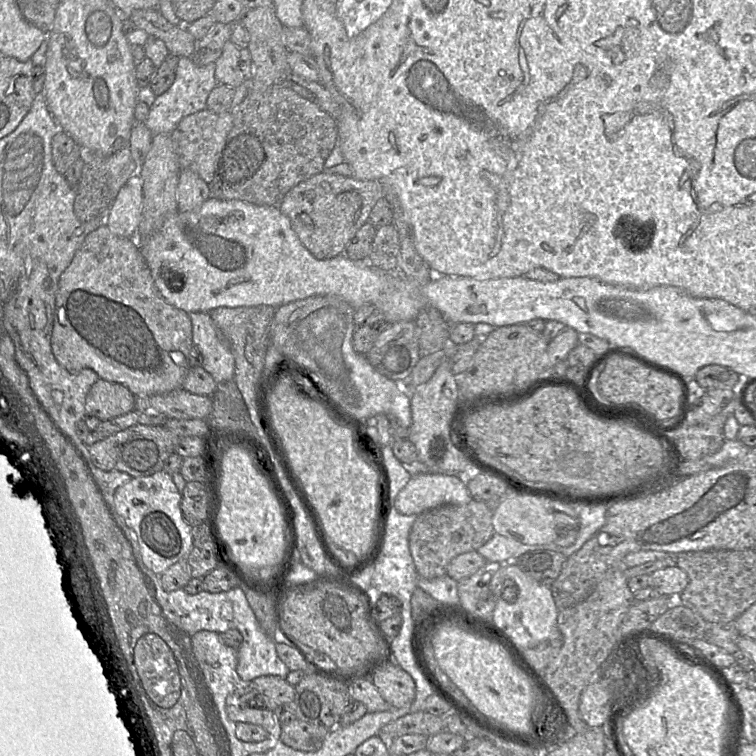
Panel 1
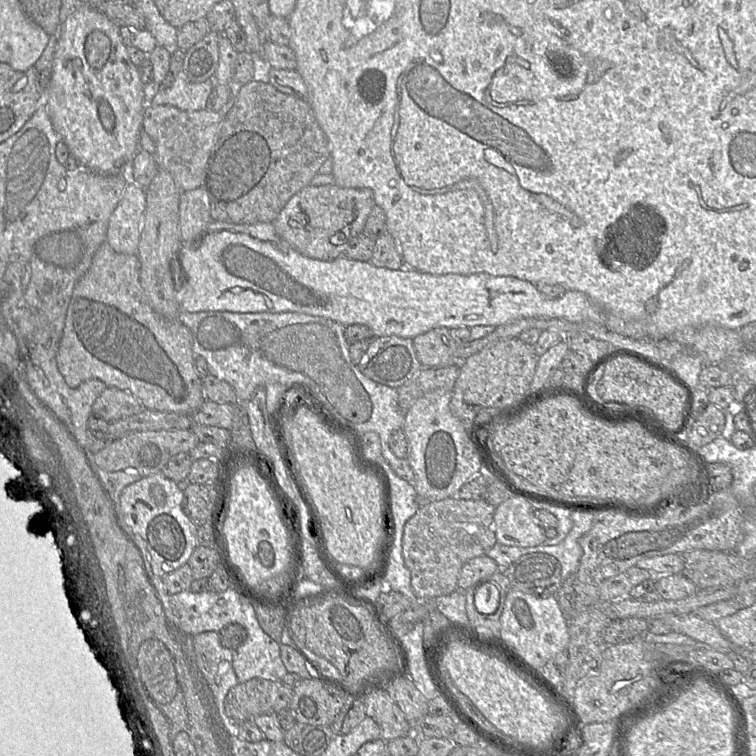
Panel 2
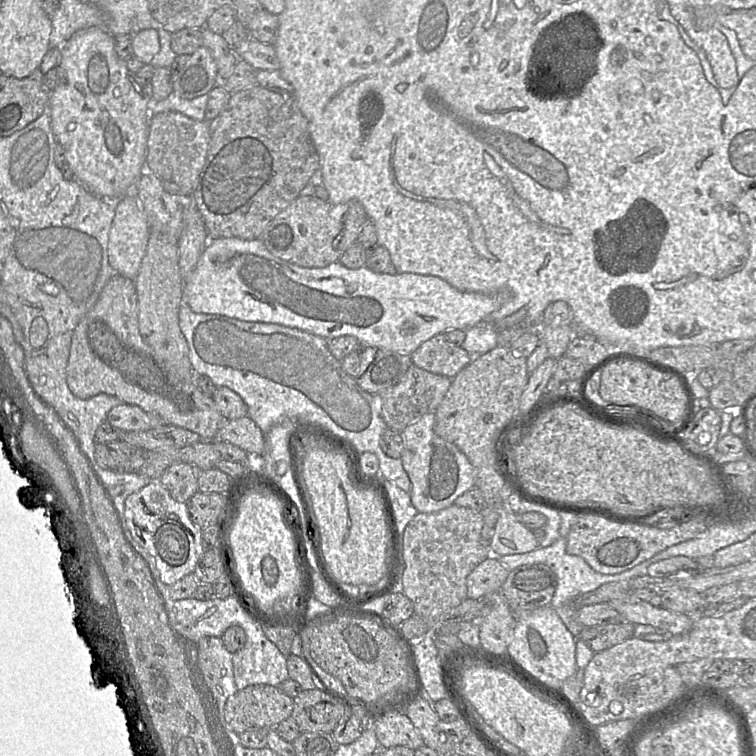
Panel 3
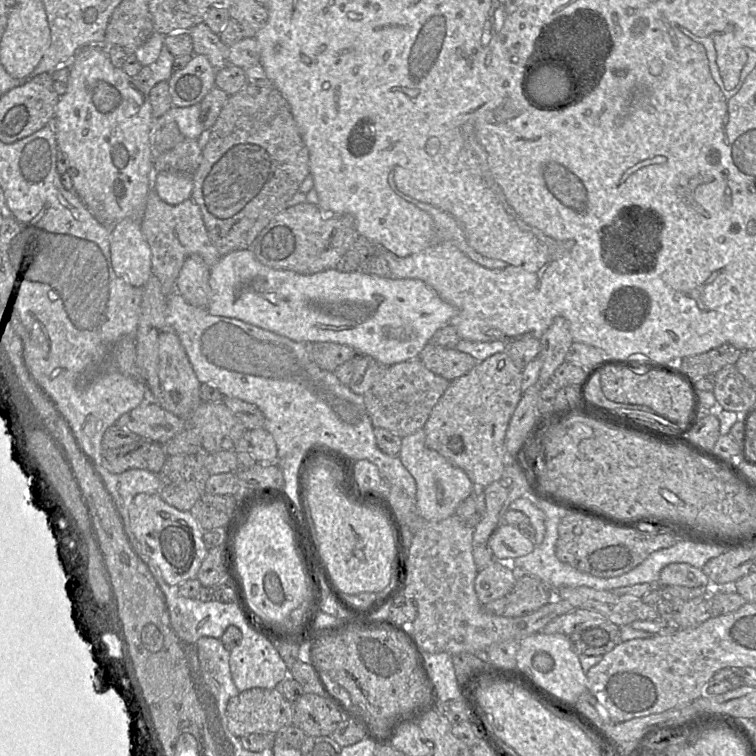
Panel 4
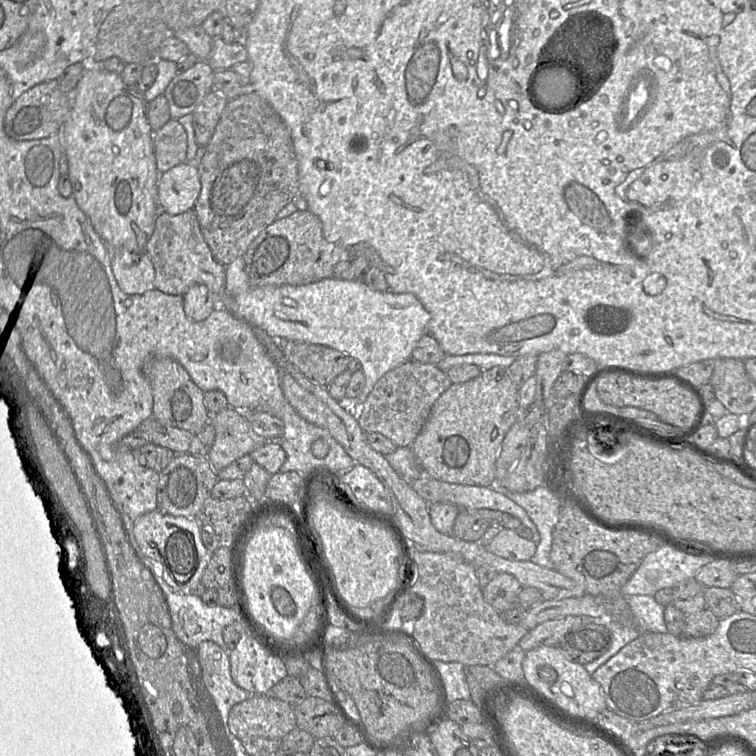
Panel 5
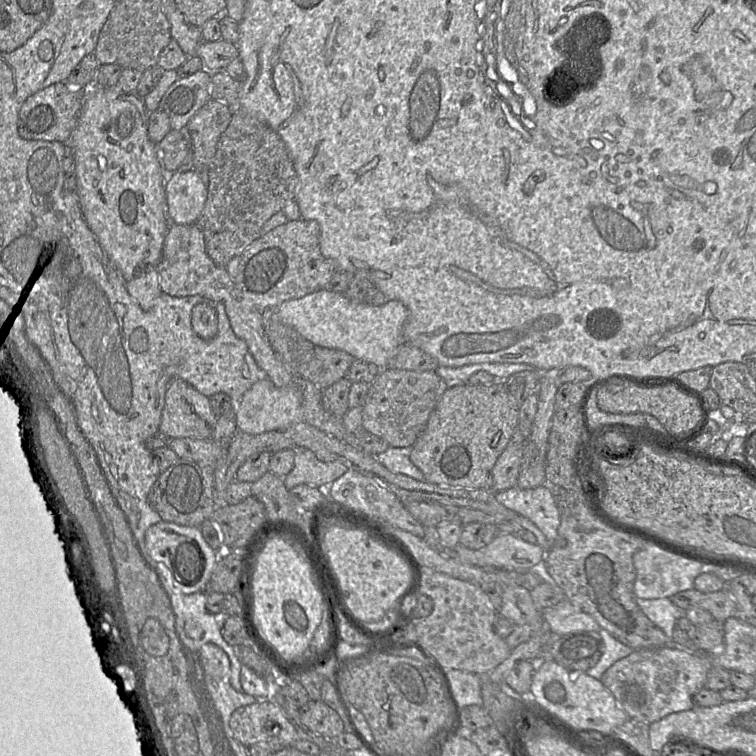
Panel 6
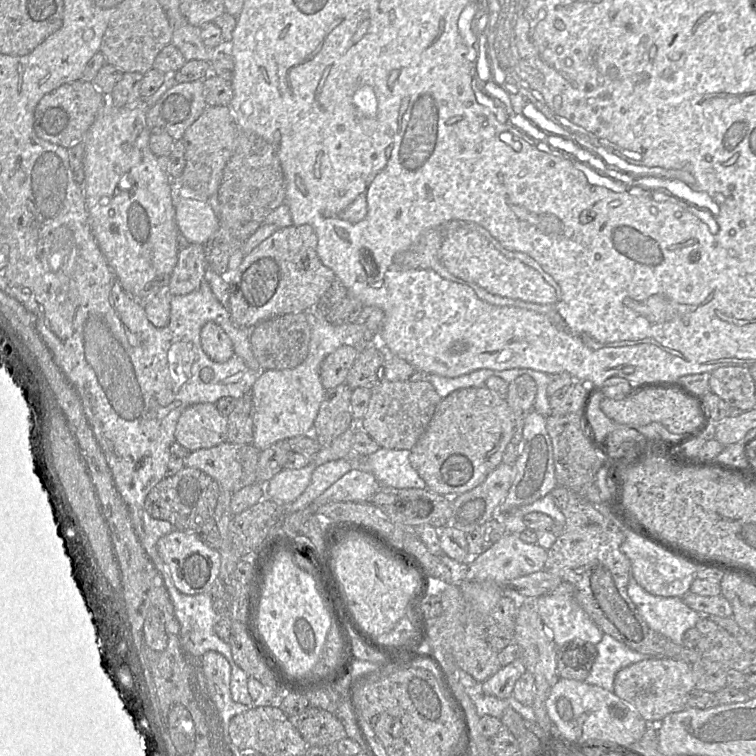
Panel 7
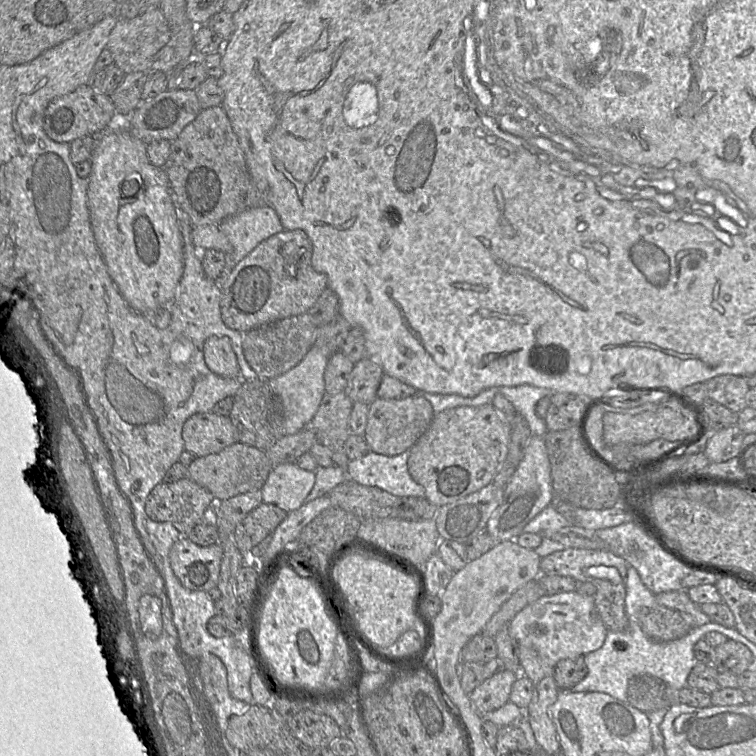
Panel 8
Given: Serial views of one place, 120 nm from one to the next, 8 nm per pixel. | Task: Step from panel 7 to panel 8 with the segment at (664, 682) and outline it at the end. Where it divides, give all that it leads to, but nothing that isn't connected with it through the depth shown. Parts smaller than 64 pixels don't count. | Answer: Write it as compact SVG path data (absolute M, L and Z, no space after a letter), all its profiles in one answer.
M649 675L638 676L629 681L627 701L645 713L670 707L669 699L666 699L666 684Z

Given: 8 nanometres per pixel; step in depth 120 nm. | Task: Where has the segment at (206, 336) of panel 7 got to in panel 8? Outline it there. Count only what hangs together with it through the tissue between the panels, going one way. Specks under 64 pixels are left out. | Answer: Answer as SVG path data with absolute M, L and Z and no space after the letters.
M212 335L204 343L204 360L207 367L222 377L240 377L239 364L227 336Z

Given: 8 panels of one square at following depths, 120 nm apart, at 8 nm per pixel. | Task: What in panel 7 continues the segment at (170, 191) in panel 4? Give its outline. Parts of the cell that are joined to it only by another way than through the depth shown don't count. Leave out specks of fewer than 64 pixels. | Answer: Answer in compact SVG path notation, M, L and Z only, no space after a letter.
M177 186L174 191L175 218L181 239L185 240L185 244L189 242L205 246L219 227L216 213L208 199L190 188Z

